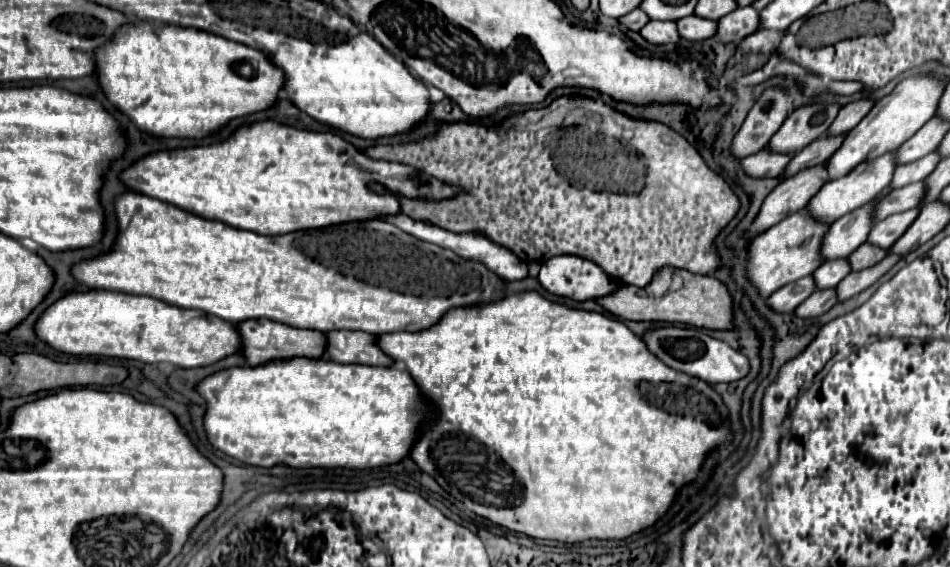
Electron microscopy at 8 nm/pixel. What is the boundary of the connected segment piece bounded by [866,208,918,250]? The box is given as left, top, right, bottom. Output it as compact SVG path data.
M914 208L914 210L906 210L906 212L900 212L900 214L894 214L876 222L866 242L874 242L874 246L882 246L884 250L888 250L906 232L906 228L914 222L916 216L918 216L918 210Z

